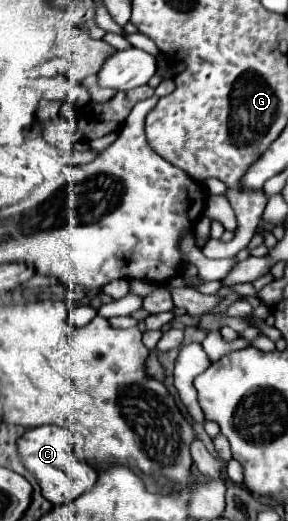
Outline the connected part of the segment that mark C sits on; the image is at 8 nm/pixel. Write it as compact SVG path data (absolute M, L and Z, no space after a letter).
M41 425L41 427L27 429L17 441L17 451L27 471L33 473L35 479L39 481L43 497L53 505L71 503L73 499L77 499L77 495L89 489L97 479L97 469L91 467L89 463L81 463L75 457L71 447L71 433L65 431L63 427Z

